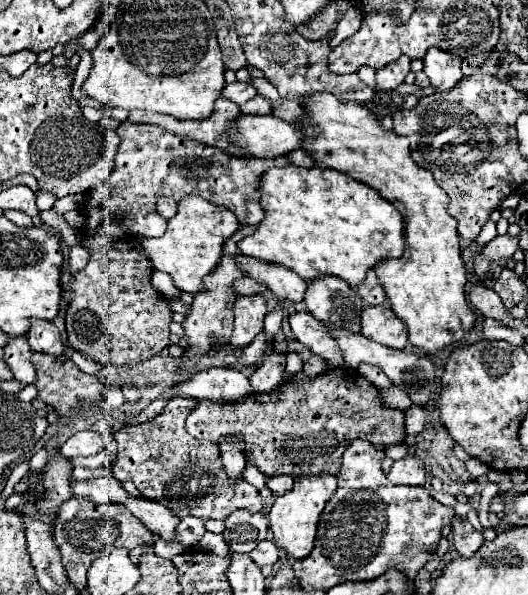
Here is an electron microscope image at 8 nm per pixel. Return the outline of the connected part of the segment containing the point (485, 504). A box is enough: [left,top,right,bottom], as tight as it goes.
[478,482,498,528]

